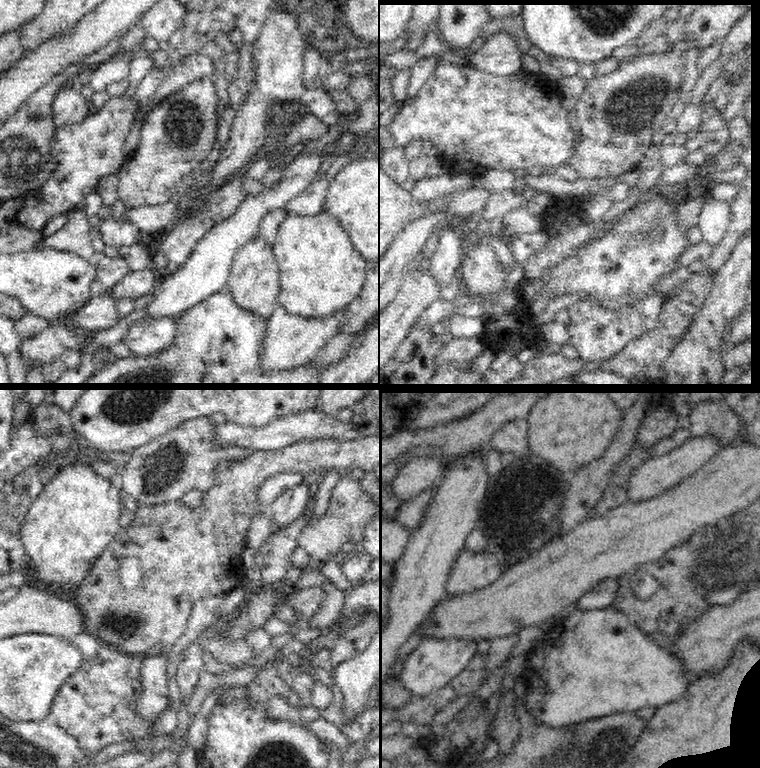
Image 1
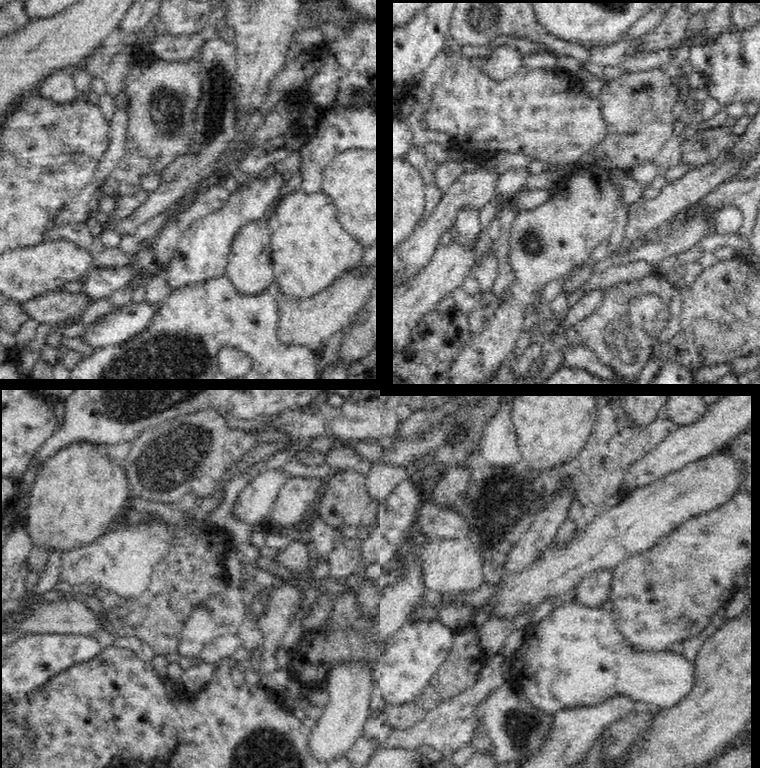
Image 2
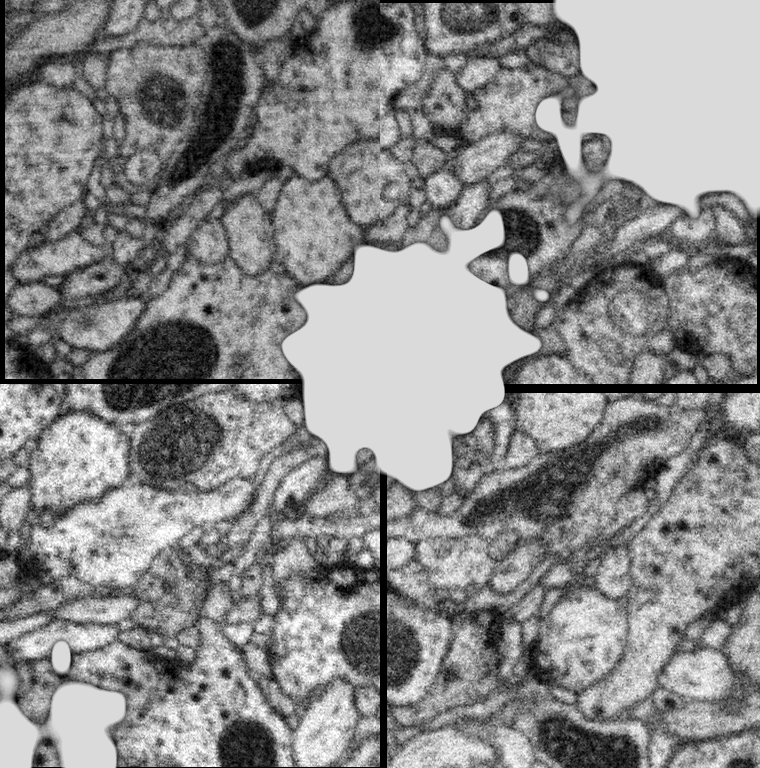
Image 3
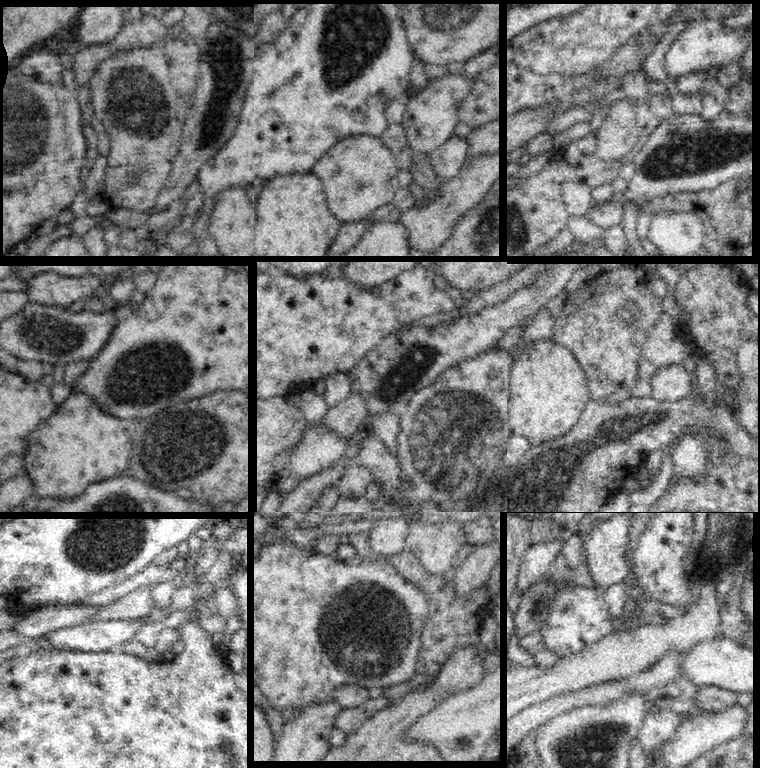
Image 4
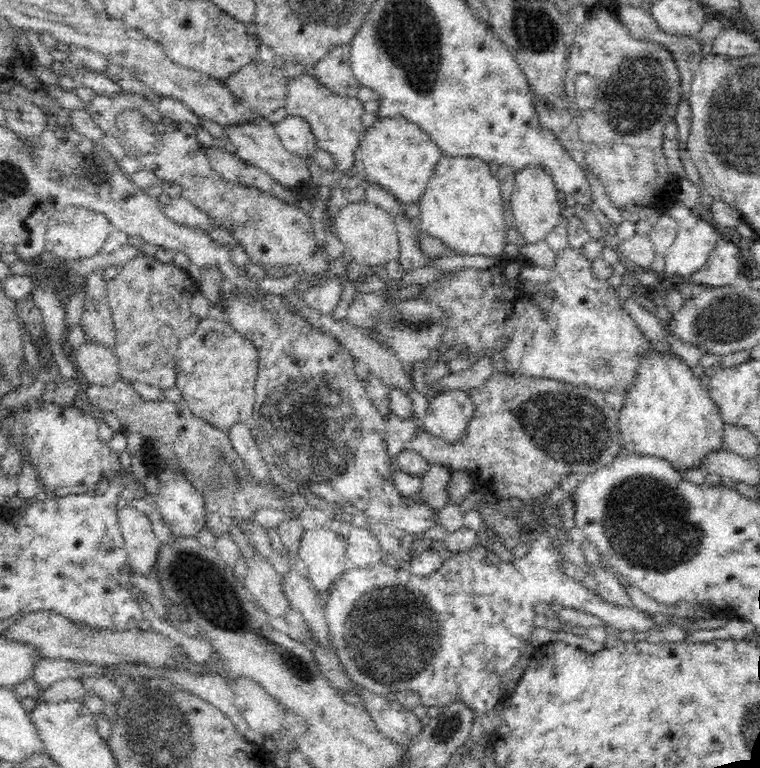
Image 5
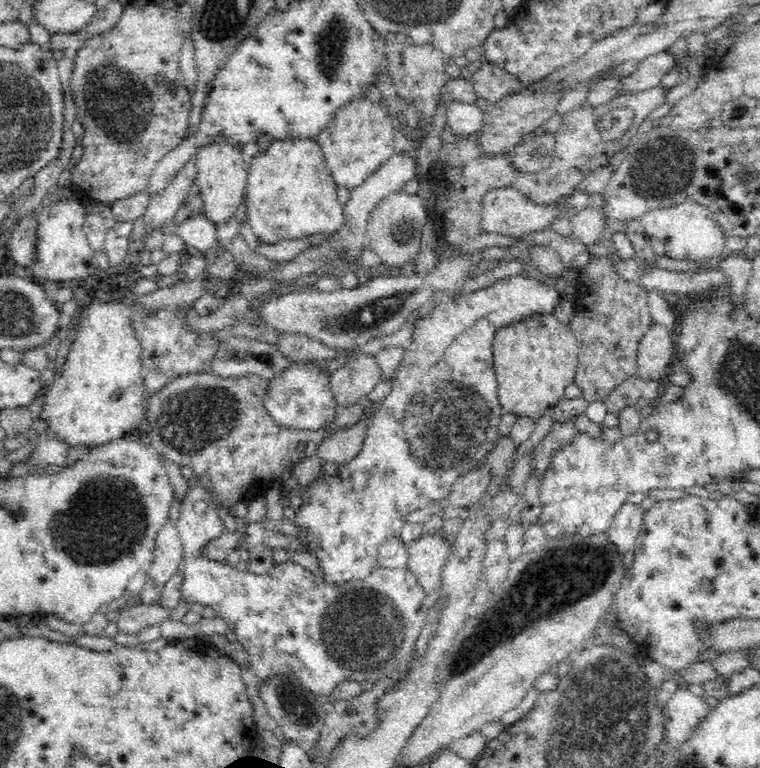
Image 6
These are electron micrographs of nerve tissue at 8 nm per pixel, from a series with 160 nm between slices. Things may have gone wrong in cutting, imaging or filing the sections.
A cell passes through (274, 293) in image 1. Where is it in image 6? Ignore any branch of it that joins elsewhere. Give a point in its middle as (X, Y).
(222, 176)

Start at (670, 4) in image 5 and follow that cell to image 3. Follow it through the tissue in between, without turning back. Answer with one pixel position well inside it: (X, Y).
(127, 11)

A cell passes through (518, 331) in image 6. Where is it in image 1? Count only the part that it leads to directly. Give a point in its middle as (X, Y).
(570, 427)

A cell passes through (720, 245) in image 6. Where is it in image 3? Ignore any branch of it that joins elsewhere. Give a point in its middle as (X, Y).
(697, 228)

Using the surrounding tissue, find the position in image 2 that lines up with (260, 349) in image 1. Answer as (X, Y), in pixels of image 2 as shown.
(257, 346)

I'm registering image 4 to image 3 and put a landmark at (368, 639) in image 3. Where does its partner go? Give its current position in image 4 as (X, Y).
(361, 633)

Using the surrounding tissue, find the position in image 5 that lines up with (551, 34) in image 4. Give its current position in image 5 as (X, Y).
(199, 30)

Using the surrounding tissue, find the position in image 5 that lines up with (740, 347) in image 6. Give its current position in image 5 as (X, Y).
(19, 347)

